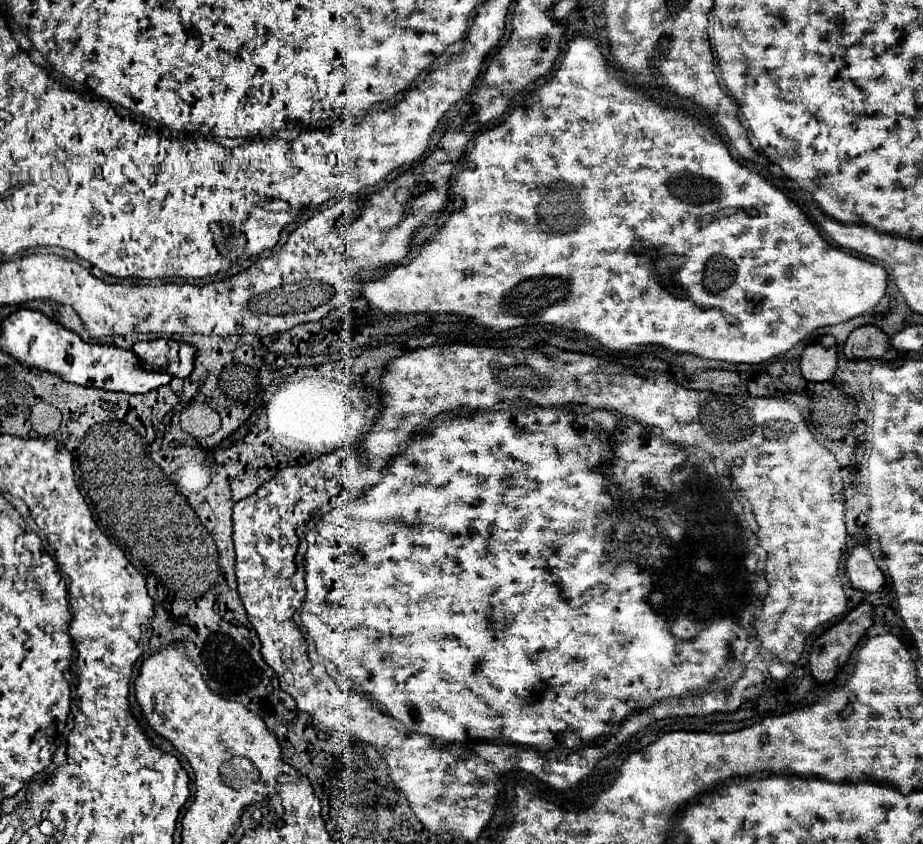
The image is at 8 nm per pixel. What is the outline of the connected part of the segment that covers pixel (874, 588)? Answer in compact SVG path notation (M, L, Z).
M854 547L846 559L846 575L850 585L862 593L880 593L884 575L866 547Z

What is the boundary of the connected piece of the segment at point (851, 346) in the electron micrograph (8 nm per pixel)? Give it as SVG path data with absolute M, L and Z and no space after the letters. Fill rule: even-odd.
M874 325L858 327L850 333L848 341L844 343L844 355L846 359L892 359L898 353L894 351L888 341L888 335L884 335Z

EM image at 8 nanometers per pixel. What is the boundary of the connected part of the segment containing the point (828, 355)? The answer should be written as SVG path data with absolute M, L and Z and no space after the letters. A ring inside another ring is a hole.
M824 335L804 349L800 371L808 381L830 381L836 371L836 361L836 339L832 335Z

